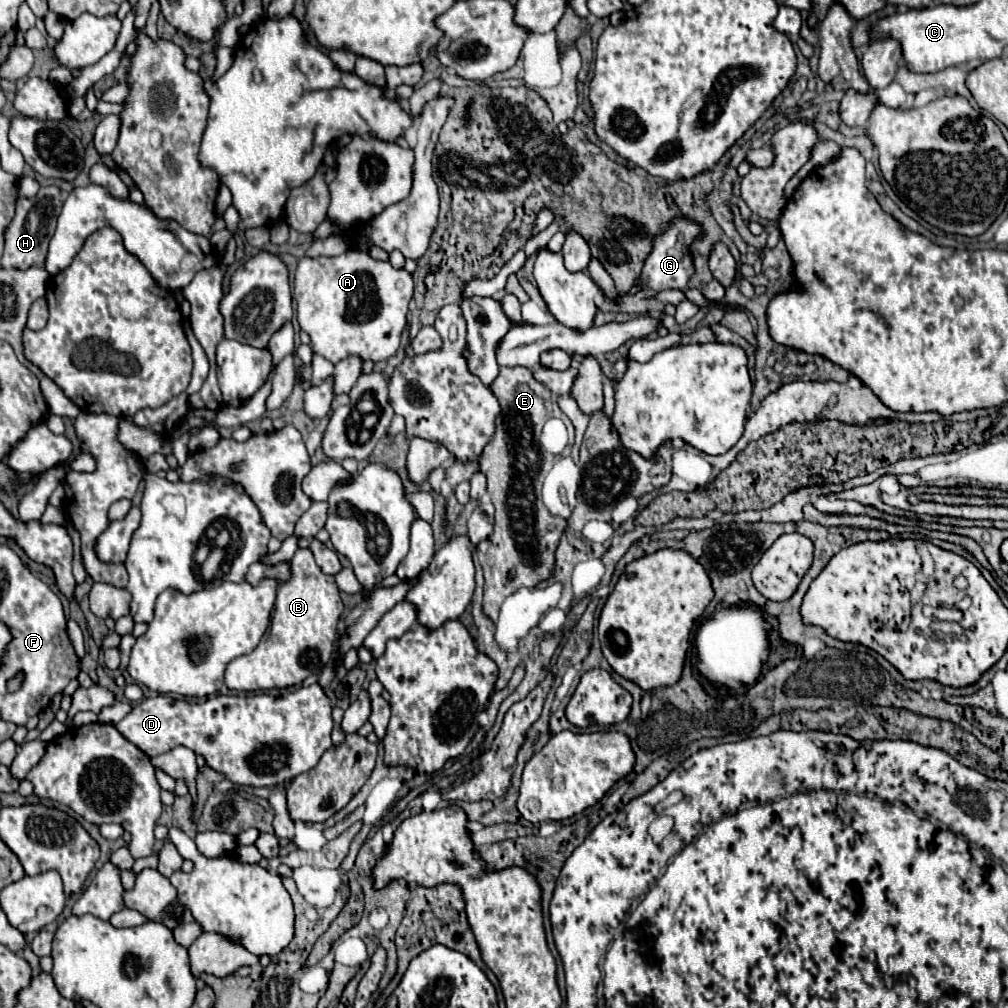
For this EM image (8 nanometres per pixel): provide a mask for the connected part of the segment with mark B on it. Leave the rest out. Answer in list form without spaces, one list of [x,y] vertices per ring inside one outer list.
[[[299,549],[291,559],[291,579],[277,589],[271,627],[257,649],[227,665],[225,685],[231,691],[265,691],[301,685],[309,675],[319,675],[331,659],[337,623],[343,611],[339,589],[331,575],[325,575],[309,549]]]

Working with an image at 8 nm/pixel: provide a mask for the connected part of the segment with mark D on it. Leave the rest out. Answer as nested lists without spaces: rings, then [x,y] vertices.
[[[315,683],[307,689],[297,689],[285,697],[271,695],[217,695],[209,697],[205,703],[187,703],[183,699],[175,699],[169,695],[157,695],[153,699],[145,699],[133,705],[133,711],[115,723],[115,729],[137,745],[145,755],[157,757],[161,753],[171,751],[177,745],[185,745],[195,751],[195,755],[203,755],[205,761],[219,773],[223,773],[229,781],[237,785],[251,787],[271,787],[279,783],[289,783],[299,773],[313,769],[319,757],[333,745],[331,743],[331,705],[325,691]]]

